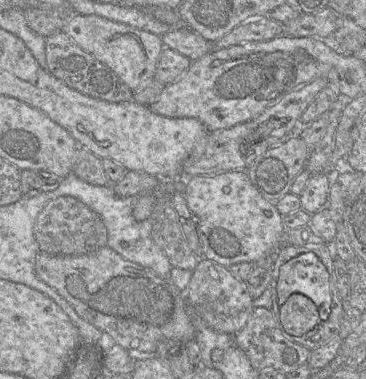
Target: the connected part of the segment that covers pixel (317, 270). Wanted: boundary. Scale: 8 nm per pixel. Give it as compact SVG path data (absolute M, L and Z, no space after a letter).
M304 253L287 261L277 280L277 303L282 306L293 293L310 298L318 308L319 318L325 321L330 314L332 286L335 286L334 267L322 254Z

